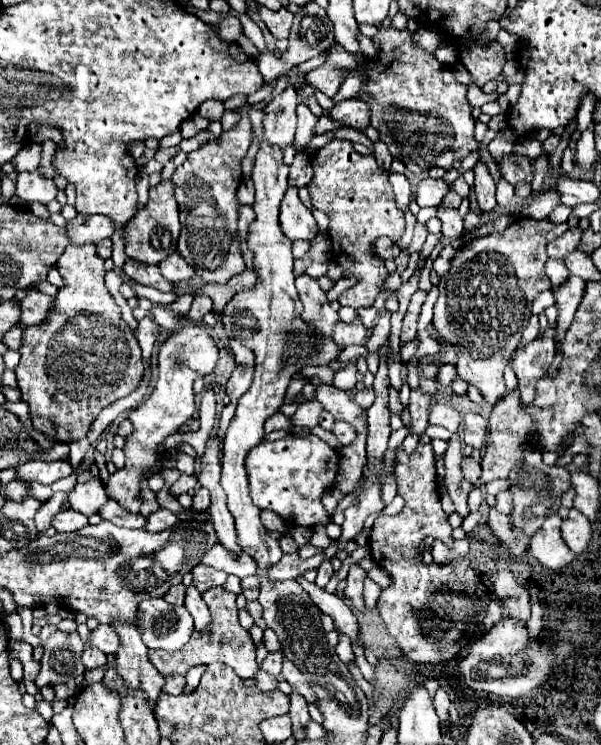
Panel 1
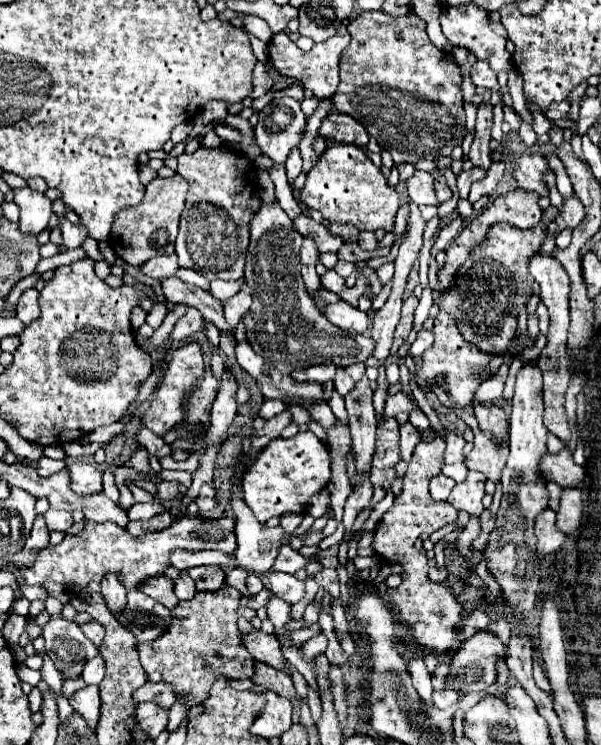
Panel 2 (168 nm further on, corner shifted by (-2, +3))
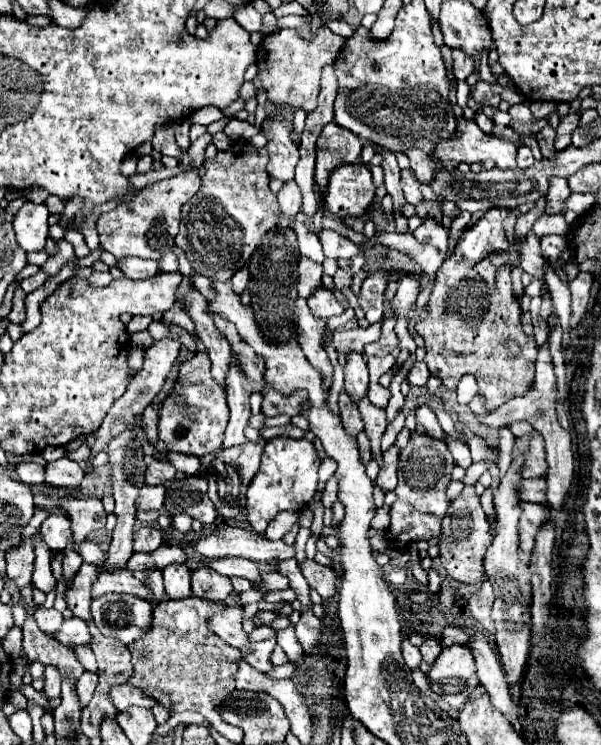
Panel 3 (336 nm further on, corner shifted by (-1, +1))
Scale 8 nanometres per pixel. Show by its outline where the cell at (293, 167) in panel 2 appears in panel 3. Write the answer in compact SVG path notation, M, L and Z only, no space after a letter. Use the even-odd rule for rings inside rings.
M294 180L286 182L284 188L278 192L278 202L282 208L282 214L290 216L290 224L288 230L294 230L294 222L296 222L296 214L300 212L300 204L302 204L302 196L298 190L298 184Z

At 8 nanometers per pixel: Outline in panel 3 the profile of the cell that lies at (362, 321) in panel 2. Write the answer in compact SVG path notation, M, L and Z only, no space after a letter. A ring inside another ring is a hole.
M318 286L318 290L314 290L314 294L308 298L308 306L316 318L324 318L324 320L344 312L344 306L338 304L336 296L324 286Z

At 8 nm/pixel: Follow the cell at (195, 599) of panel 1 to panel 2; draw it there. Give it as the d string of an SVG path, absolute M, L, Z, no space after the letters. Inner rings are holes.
M183 572L183 576L175 582L175 596L179 600L191 600L191 596L195 596L197 588L195 588L195 582L187 576L187 572Z

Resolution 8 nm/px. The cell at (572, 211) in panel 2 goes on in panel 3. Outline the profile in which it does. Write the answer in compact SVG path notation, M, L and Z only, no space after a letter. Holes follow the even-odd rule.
M550 178L550 190L546 194L546 214L558 214L564 210L564 200L570 196L568 180Z

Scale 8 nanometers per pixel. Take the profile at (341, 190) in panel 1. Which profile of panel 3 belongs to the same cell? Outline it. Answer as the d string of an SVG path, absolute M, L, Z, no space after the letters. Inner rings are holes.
M362 164L338 166L330 174L328 192L322 198L330 214L338 218L358 218L368 212L374 200L372 174Z

